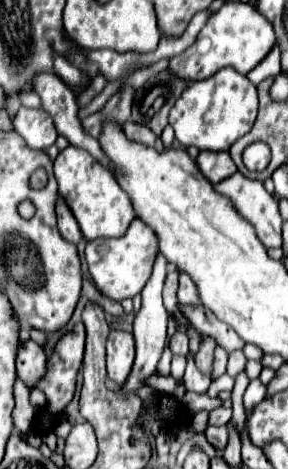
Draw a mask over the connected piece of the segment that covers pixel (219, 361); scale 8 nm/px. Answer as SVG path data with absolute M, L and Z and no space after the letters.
M217 345L214 351L214 361L212 365L212 381L226 373L227 362L228 353Z

